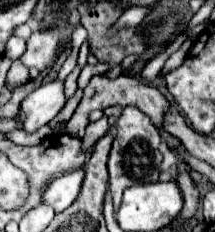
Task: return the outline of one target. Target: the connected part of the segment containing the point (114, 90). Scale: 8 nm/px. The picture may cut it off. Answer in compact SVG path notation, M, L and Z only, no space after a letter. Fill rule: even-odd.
M120 74L118 78L108 78L108 76L92 76L92 80L88 82L88 86L84 88L84 96L74 112L74 116L70 118L70 122L66 124L66 134L74 136L74 138L82 138L84 136L84 130L88 126L88 120L86 116L92 112L92 110L106 110L108 106L118 106L118 108L124 108L128 104L134 104L136 108L140 108L146 116L150 116L150 120L154 124L158 124L162 128L162 120L164 120L164 112L168 110L168 100L166 96L152 84L152 82L146 82L142 78L136 78L136 76L128 76L128 74Z

